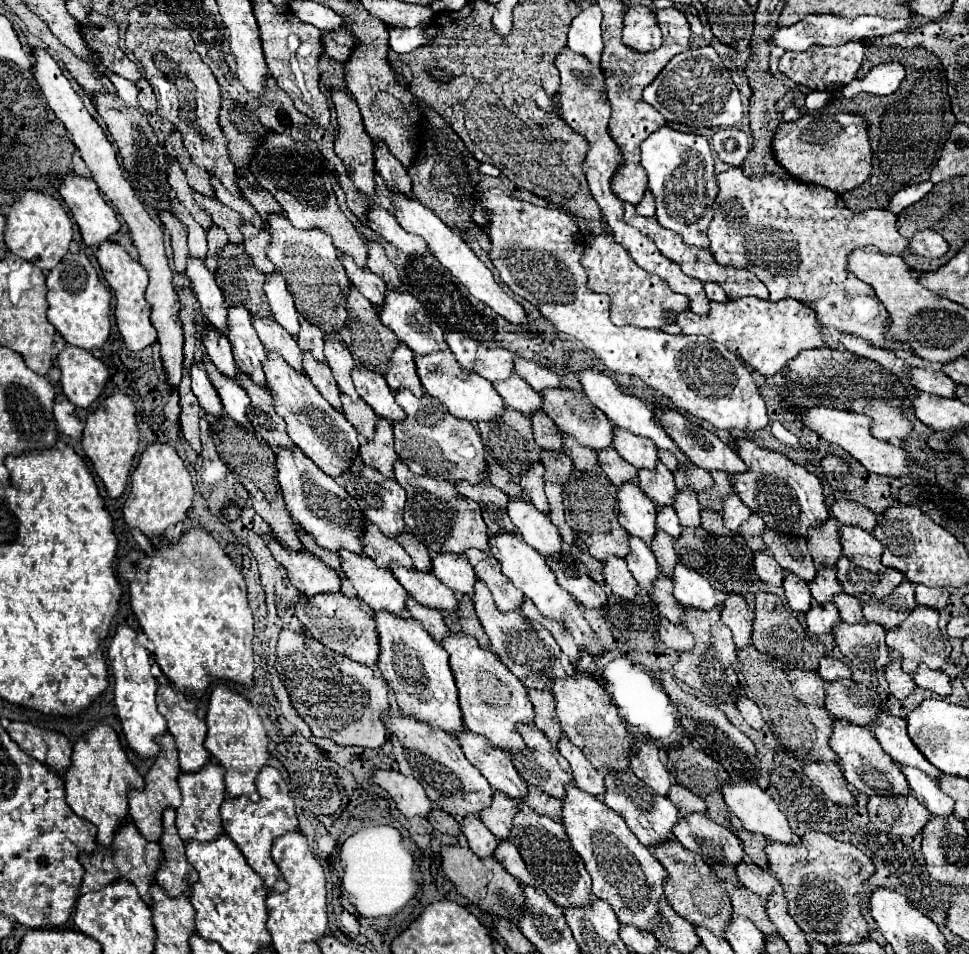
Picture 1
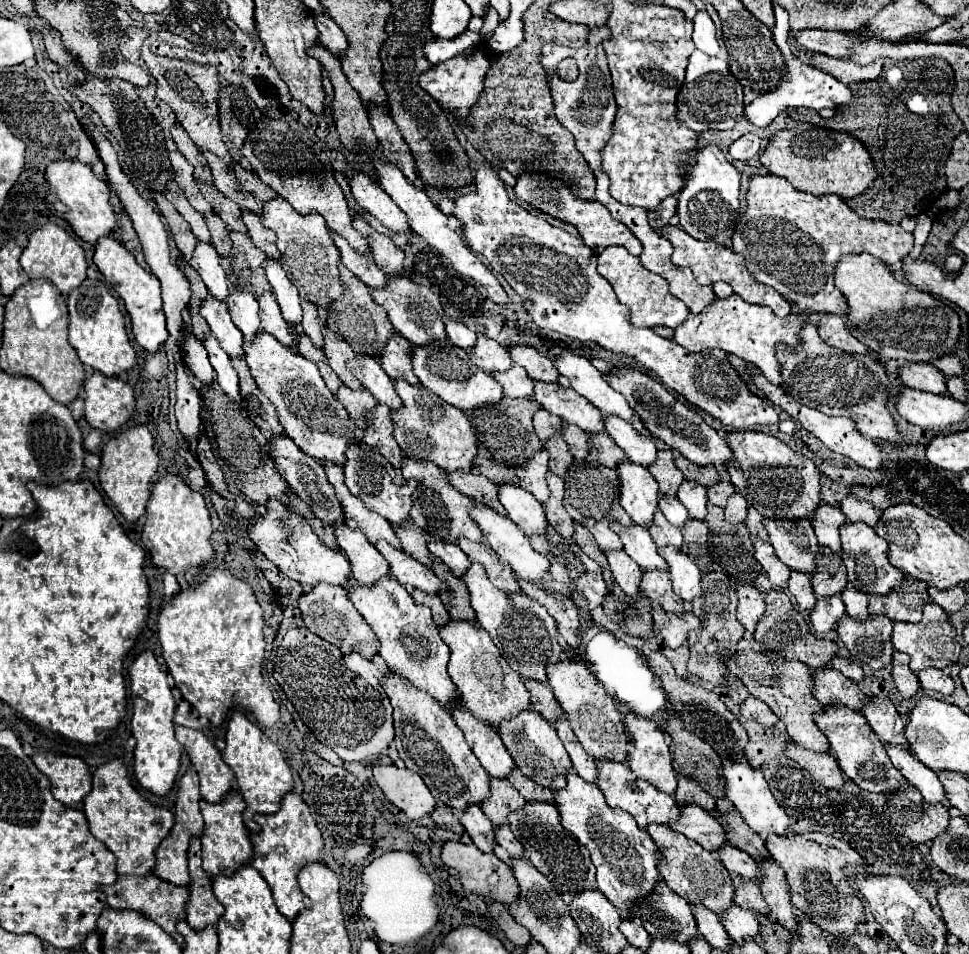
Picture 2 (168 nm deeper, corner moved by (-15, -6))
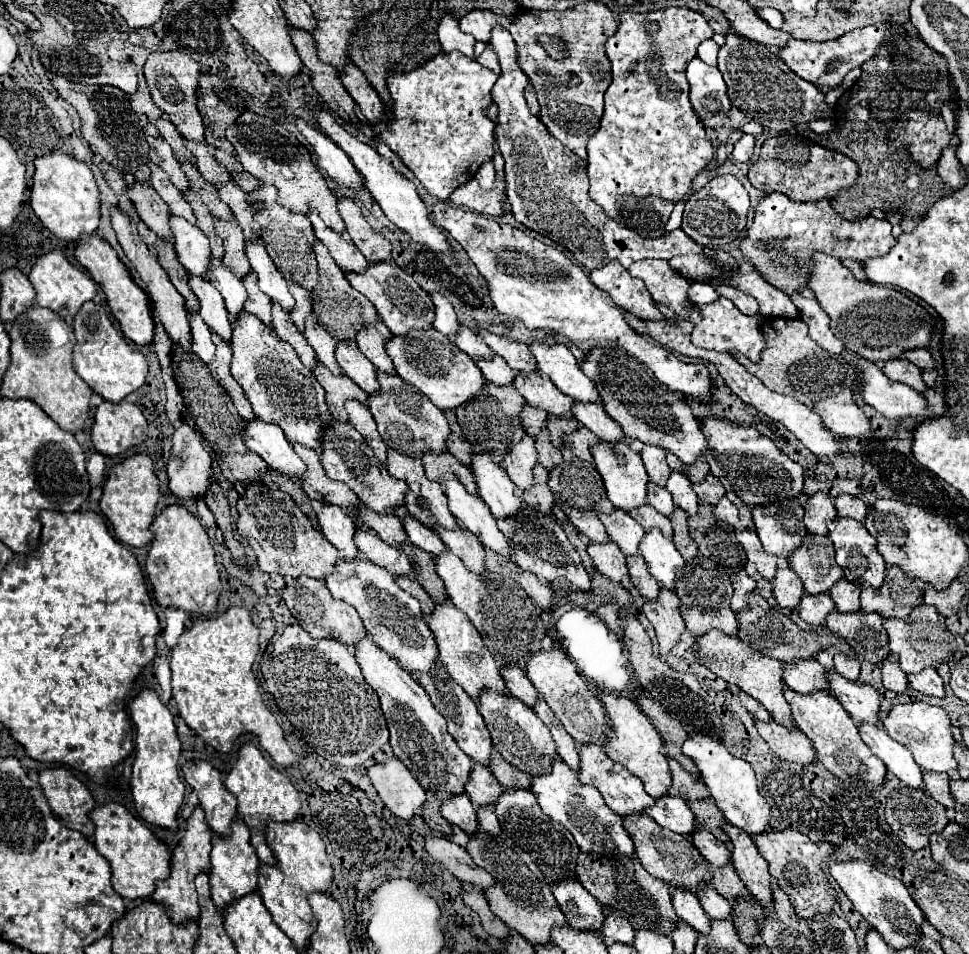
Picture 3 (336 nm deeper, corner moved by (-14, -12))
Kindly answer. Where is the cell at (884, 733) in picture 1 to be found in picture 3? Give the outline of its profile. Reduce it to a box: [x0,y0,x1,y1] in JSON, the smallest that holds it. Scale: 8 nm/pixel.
[830,670,882,724]

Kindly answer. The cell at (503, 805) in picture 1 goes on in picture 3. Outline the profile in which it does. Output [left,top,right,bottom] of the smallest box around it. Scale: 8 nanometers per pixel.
[466,764,502,806]

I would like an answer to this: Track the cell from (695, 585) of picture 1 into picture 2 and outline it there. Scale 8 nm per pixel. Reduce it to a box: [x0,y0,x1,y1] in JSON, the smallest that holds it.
[657,546,701,602]

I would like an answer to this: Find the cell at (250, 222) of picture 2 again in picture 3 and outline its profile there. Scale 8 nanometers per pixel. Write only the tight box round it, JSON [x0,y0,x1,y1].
[218,182,262,238]

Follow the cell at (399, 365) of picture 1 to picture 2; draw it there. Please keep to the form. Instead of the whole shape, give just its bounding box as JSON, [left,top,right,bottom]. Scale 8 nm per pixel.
[381,334,419,384]

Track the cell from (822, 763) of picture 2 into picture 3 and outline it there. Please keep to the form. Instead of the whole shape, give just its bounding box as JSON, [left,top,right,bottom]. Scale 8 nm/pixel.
[756,720,818,766]

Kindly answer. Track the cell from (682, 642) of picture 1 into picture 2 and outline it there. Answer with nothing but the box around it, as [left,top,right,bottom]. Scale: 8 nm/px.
[651,608,699,648]

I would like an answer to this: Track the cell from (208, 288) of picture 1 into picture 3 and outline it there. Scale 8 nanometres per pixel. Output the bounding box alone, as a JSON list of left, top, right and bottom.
[170,216,212,278]

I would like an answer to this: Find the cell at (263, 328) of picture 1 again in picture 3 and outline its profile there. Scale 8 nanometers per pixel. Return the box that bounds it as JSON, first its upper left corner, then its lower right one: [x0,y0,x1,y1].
[244,272,272,326]

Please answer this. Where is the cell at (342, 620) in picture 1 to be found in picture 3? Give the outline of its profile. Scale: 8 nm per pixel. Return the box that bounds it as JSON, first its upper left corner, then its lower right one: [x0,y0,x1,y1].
[282,576,368,646]

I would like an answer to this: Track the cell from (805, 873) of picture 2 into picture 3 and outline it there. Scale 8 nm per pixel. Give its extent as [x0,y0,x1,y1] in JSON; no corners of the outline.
[752,830,838,922]

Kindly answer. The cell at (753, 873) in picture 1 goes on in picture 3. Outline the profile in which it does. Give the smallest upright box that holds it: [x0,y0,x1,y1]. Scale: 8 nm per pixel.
[692,830,732,866]

